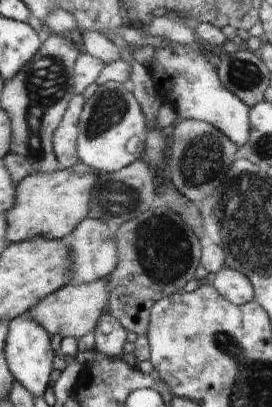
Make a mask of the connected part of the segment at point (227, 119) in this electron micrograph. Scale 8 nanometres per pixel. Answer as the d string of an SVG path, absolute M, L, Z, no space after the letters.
M165 38L162 45L155 48L154 59L147 70L153 82L152 91L156 94L162 91L164 102L177 109L179 119L211 123L223 131L231 142L242 147L249 142L251 134L250 108L221 82L217 64L213 64L209 52L205 54L192 45L181 45Z

